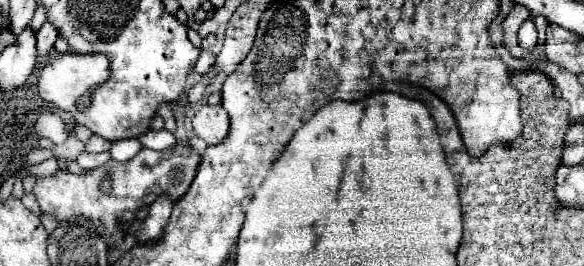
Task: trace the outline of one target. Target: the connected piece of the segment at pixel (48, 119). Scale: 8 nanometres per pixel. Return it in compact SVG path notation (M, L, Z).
M42 114L36 122L36 132L40 138L48 138L54 144L62 144L68 138L66 124L58 114Z

